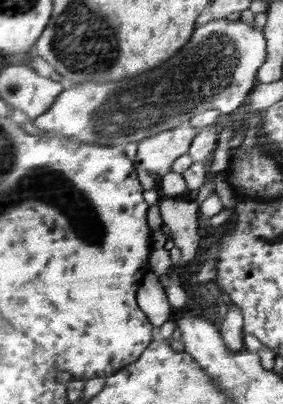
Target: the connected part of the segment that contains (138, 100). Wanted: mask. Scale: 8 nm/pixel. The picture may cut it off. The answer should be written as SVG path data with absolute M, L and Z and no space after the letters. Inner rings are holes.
M225 17L214 20L196 28L196 34L192 34L192 42L188 42L180 50L180 54L176 54L176 58L162 66L162 74L160 68L156 68L146 74L146 80L144 76L136 76L124 82L80 84L76 88L65 90L52 110L36 120L36 126L48 132L62 132L66 136L78 138L79 142L116 146L139 143L151 136L175 130L206 110L219 110L223 117L223 114L234 112L248 101L249 93L255 87L258 69L264 64L266 47L267 42L262 29L249 26L242 20L232 22Z

